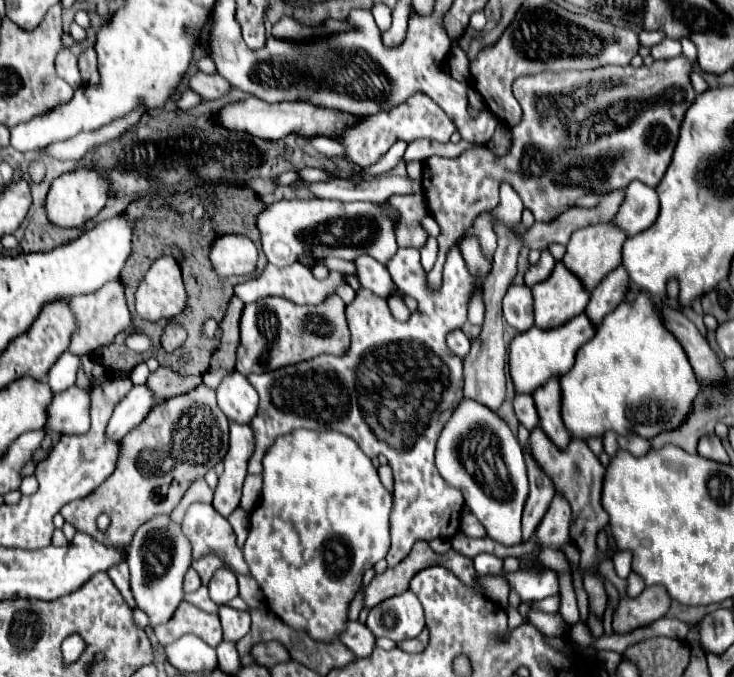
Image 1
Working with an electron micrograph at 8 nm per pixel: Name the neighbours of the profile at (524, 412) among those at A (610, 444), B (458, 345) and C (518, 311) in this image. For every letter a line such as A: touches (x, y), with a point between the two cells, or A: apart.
A: apart
B: apart
C: apart

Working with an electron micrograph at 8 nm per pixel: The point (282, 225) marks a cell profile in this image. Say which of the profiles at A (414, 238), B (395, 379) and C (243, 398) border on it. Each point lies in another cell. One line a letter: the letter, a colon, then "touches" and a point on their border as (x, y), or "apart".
A: touches (395, 236)
B: touches (391, 256)
C: apart

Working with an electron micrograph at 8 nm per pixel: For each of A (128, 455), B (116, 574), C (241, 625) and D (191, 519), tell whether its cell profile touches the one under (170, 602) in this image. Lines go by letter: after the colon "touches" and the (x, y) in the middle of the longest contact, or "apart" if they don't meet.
A: touches (140, 525)
B: touches (129, 583)
C: apart
D: touches (188, 540)

